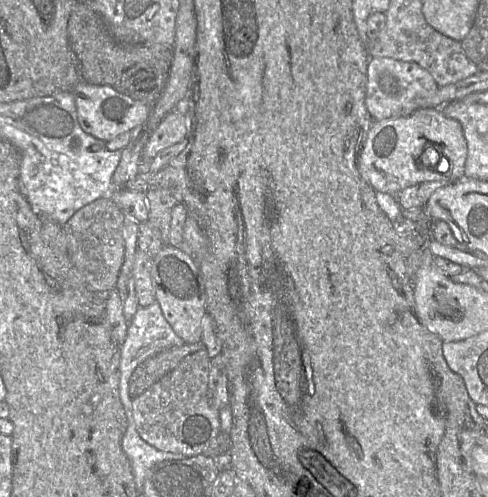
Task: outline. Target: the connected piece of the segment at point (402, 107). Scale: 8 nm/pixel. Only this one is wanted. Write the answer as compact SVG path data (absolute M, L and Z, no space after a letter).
M369 57L365 105L374 121L392 116L404 116L419 99L434 94L438 85L431 74L415 62L405 62L389 57Z

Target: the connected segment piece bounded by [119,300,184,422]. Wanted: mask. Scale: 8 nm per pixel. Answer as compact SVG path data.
M157 300L149 306L140 307L134 317L129 320L128 331L124 342L121 344L120 358L120 395L124 403L128 422L132 413L132 398L129 395L129 380L136 367L156 355L157 353L176 346L182 346L184 341L174 332L168 321L165 319Z

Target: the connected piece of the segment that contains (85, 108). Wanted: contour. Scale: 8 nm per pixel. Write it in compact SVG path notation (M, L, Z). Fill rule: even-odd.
M81 81L73 88L73 95L80 127L85 133L104 142L145 124L152 109L152 105L134 100L109 85L94 85Z

